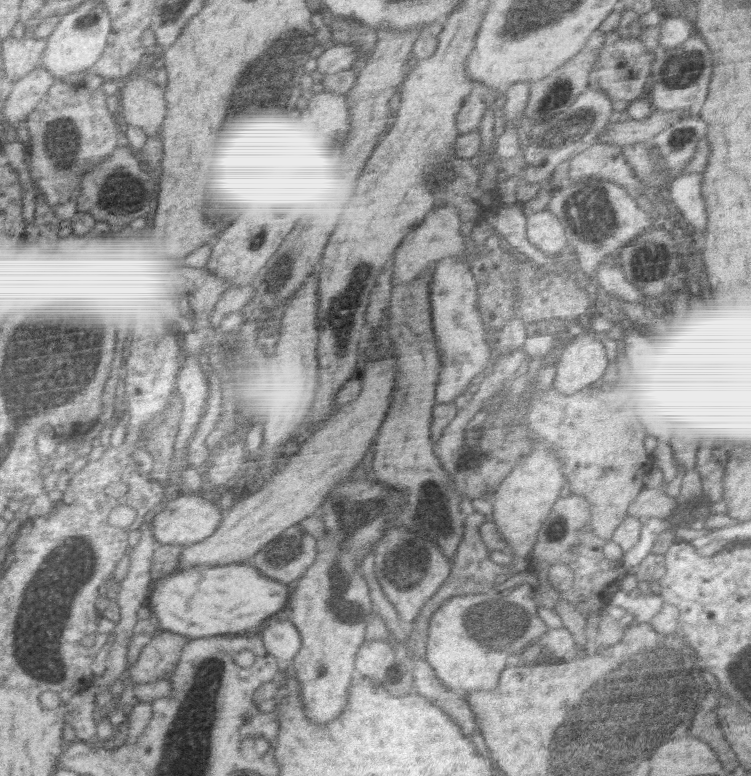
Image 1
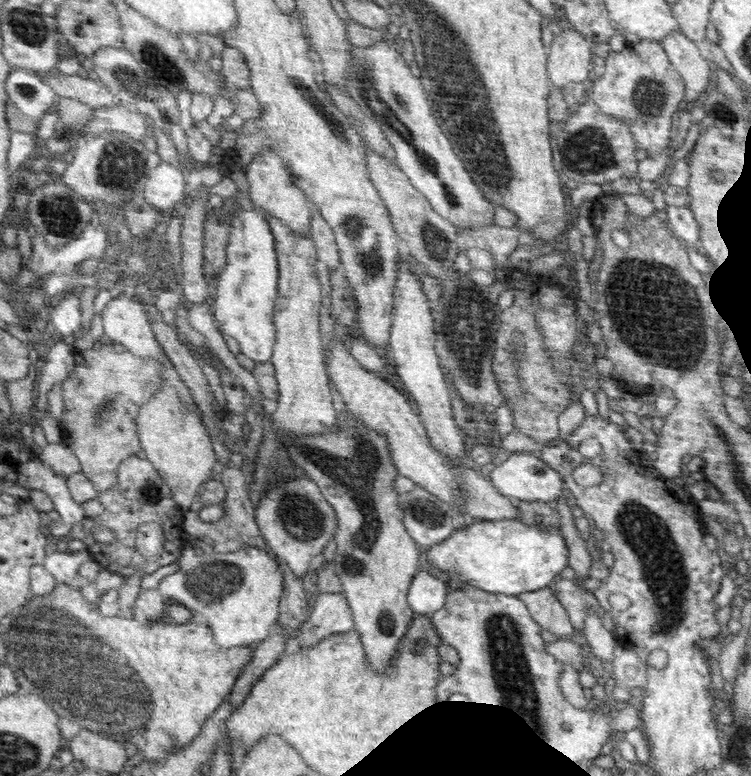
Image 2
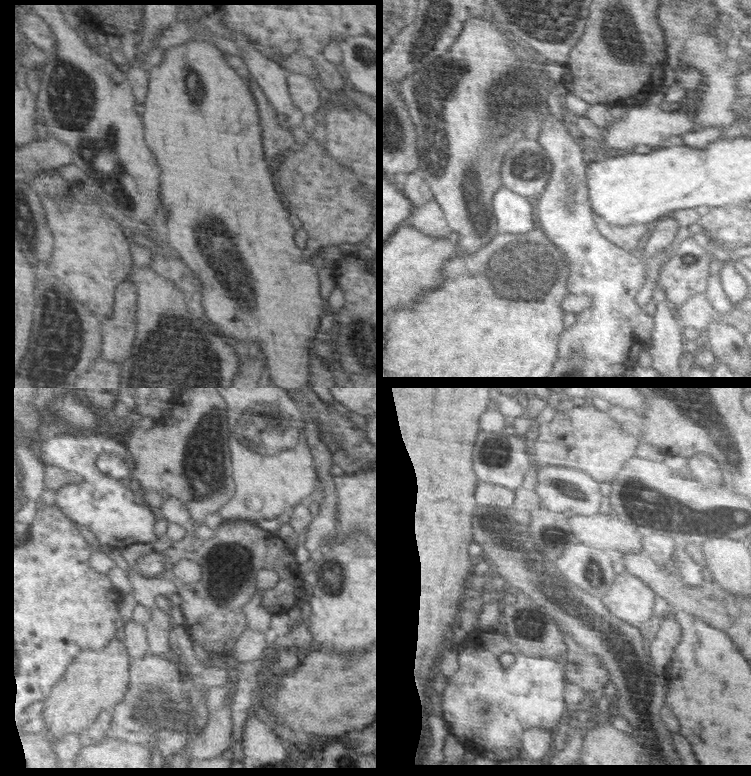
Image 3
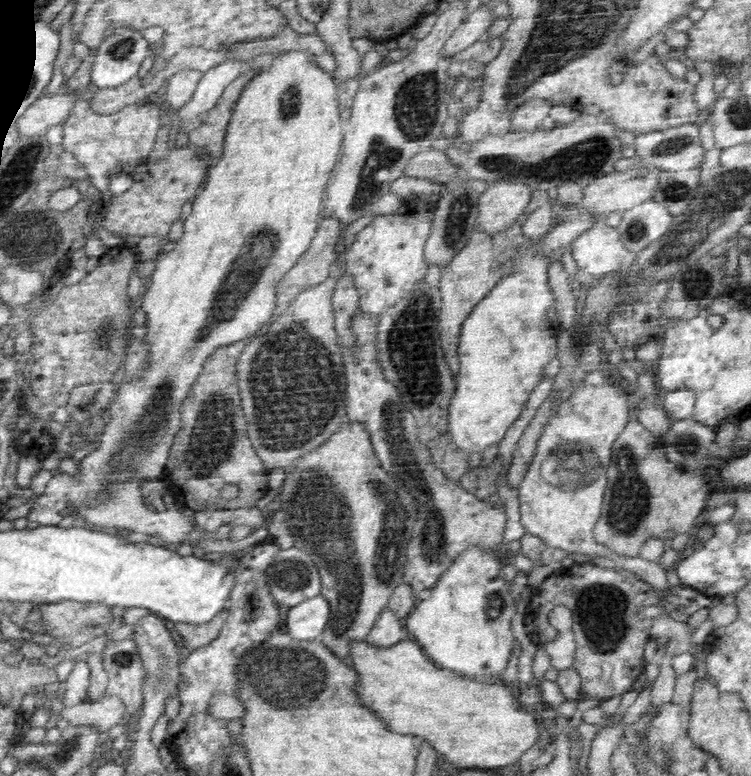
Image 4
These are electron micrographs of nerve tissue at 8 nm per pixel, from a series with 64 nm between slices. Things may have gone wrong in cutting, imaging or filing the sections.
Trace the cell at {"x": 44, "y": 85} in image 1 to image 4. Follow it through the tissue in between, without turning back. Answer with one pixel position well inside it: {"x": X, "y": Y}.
{"x": 48, "y": 109}

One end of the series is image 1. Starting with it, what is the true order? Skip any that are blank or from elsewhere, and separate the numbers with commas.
1, 2, 3, 4

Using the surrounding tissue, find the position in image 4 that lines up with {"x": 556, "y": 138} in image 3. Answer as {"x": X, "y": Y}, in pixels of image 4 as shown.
{"x": 267, "y": 546}

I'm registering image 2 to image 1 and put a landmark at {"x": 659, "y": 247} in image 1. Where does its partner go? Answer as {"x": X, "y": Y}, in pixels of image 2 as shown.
{"x": 49, "y": 204}

